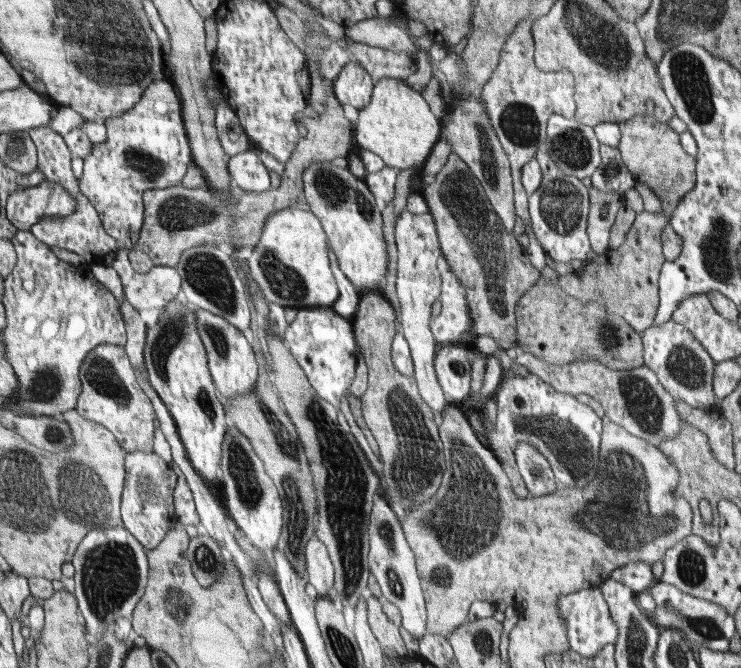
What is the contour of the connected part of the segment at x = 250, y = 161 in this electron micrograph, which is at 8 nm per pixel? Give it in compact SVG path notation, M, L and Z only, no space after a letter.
M254 151L235 154L229 160L228 168L231 169L234 186L250 192L271 190L267 165Z

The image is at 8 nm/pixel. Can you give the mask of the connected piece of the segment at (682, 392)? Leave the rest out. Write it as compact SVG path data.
M672 320L664 325L652 325L641 336L645 366L656 374L662 387L675 402L682 400L692 408L713 407L716 396L712 388L714 360L702 348L702 344L688 332L688 328Z

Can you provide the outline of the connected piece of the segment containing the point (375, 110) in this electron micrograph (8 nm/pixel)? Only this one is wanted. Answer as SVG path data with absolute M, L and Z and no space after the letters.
M381 78L375 82L371 102L359 110L354 142L362 149L381 156L386 166L397 170L412 167L422 169L432 147L440 138L440 122L428 108L429 101L420 93L402 79Z

